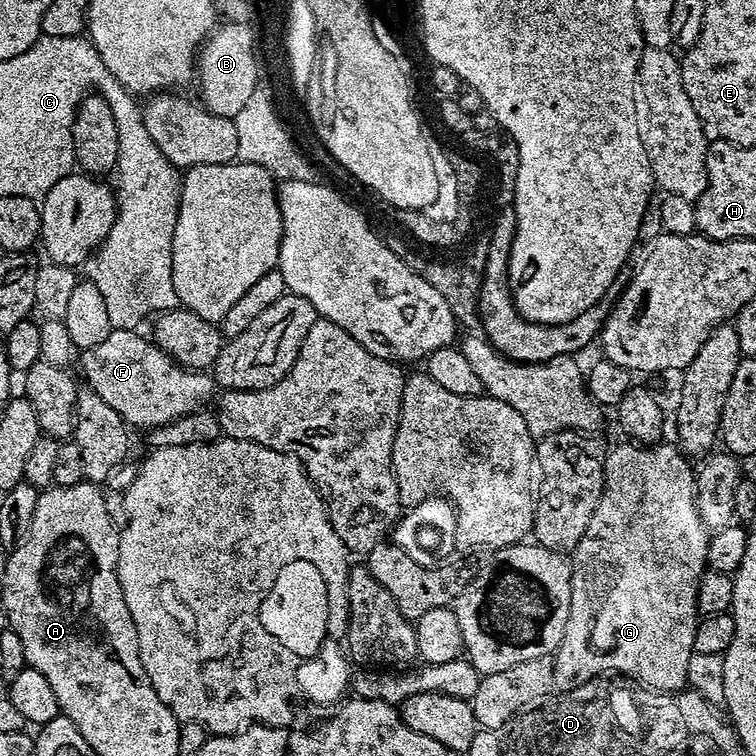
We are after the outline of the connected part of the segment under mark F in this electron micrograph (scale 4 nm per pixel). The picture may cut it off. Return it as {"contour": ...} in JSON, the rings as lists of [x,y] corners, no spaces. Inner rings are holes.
{"contour":[[[113,328],[104,341],[98,342],[98,346],[87,349],[87,387],[91,392],[102,397],[109,406],[114,406],[114,410],[118,410],[125,425],[133,429],[134,427],[144,428],[143,430],[161,428],[162,425],[174,422],[183,416],[189,416],[192,412],[201,411],[207,405],[204,403],[208,399],[208,403],[213,399],[213,377],[207,371],[183,368],[180,364],[175,364],[147,335],[144,337],[139,336],[140,334],[139,331],[131,328]]]}

